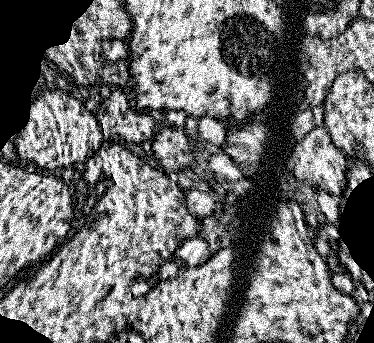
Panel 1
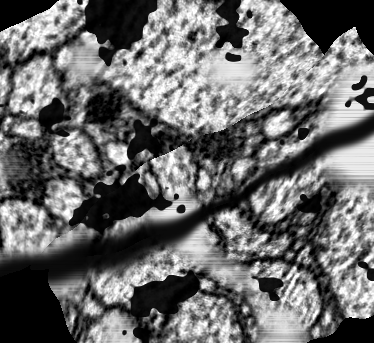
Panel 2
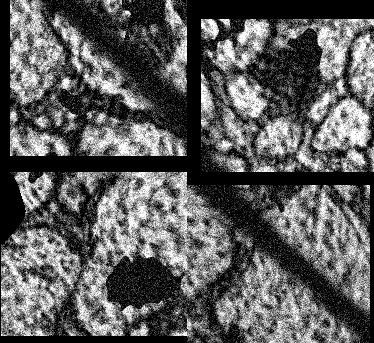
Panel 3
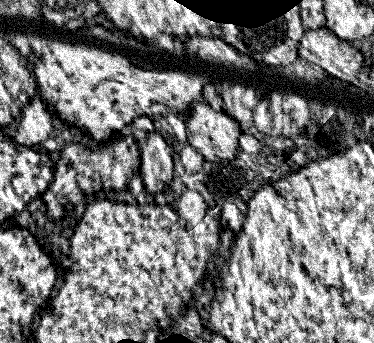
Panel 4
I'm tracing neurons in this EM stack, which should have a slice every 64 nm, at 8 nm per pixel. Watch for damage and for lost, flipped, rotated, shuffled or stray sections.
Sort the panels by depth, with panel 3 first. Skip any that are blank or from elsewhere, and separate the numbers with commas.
3, 2, 1, 4

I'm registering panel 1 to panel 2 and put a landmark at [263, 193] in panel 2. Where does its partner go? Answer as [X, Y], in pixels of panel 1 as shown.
[128, 166]

